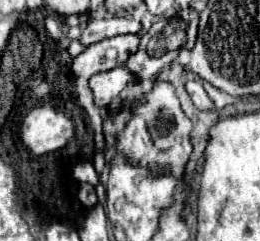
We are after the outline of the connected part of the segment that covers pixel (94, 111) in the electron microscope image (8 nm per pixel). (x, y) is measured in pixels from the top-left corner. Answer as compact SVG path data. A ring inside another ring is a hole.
M117 35L117 37L111 37L111 39L103 39L99 43L93 43L89 45L81 55L77 55L73 59L73 75L75 75L75 83L77 83L77 95L79 95L79 103L81 107L87 111L89 119L91 119L91 129L95 133L95 159L93 159L93 165L95 165L95 171L101 175L101 171L105 169L105 135L103 135L103 119L101 119L101 111L99 107L93 103L93 97L91 93L87 93L87 79L95 73L101 73L101 71L111 71L115 67L121 67L125 65L127 57L131 57L131 53L135 53L135 49L139 49L139 35Z

